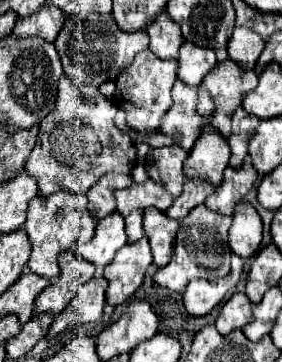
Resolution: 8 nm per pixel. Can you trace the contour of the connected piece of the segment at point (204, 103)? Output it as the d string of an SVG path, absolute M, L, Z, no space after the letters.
M199 85L199 101L197 101L199 113L213 113L213 107L215 107L215 103L211 101L211 95L207 93L207 89L203 89Z

